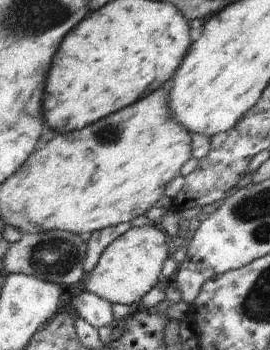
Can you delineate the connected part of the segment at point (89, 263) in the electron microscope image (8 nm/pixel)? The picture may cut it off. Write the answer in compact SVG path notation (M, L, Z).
M124 222L117 226L101 229L100 231L93 231L91 234L87 235L88 257L85 261L85 270L88 274L96 269L106 248L132 228L132 223Z

